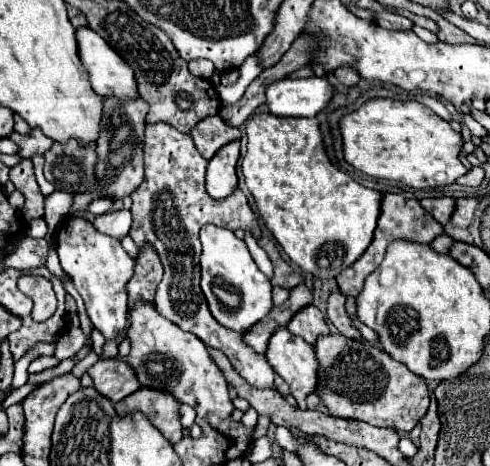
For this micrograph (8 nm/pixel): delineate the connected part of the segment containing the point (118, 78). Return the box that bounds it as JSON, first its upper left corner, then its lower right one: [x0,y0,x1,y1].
[77,28,139,100]

